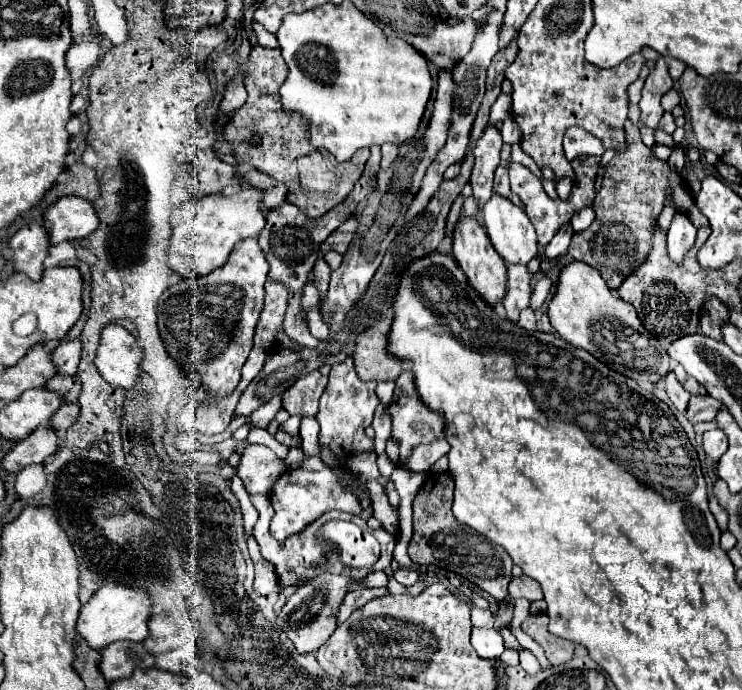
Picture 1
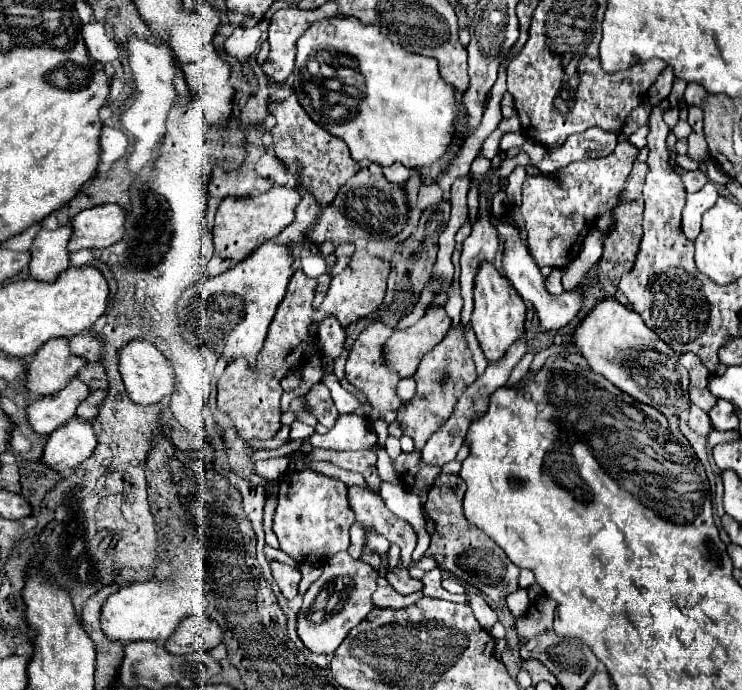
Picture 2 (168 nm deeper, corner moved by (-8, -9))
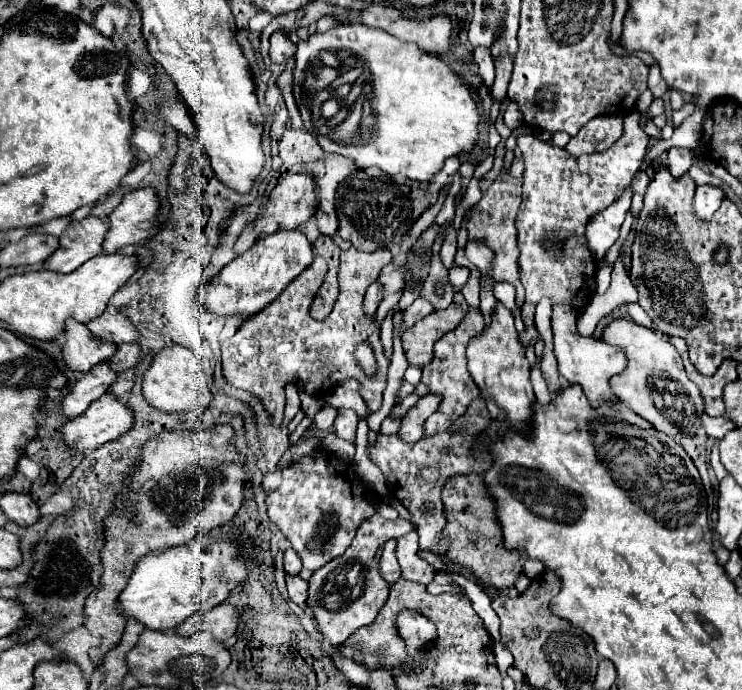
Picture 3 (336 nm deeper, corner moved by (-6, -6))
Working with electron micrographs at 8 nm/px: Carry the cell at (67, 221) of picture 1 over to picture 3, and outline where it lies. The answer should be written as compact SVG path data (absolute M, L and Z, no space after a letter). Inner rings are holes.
M135 189L123 195L121 203L109 213L109 227L103 239L103 251L115 253L123 245L133 245L149 237L143 229L145 223L153 221L159 203L153 189Z

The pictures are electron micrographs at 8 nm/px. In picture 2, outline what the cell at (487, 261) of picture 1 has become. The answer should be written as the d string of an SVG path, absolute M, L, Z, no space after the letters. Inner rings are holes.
M493 264L481 266L477 272L477 282L475 282L475 310L471 316L471 328L489 364L501 360L505 352L509 350L509 346L521 340L525 332L525 312L527 312L525 302L511 288L509 280L501 276Z

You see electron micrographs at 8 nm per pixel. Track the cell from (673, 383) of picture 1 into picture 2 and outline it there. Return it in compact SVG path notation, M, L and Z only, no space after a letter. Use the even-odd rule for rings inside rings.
M691 404L691 408L689 408L689 428L695 430L697 434L701 434L703 438L707 438L715 430L713 424L711 424L711 418L707 416L707 412L703 412L695 404Z

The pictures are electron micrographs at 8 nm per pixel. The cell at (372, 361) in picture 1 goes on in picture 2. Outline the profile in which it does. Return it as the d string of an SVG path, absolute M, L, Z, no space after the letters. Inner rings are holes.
M443 306L431 308L417 324L407 330L393 332L389 338L389 366L401 376L409 378L417 372L417 366L425 352L429 352L435 344L439 344L451 328L451 318L447 316Z

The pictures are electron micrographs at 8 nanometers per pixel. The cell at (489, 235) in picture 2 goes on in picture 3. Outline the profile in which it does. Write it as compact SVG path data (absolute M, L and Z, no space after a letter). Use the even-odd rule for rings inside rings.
M469 307L467 311L467 317L463 317L463 321L451 331L451 333L445 333L441 337L441 341L435 343L435 349L433 349L433 359L431 363L427 363L423 367L423 383L429 387L429 393L435 393L435 395L441 395L441 403L437 407L435 413L431 413L431 417L425 421L423 425L423 433L425 435L435 435L435 433L445 433L469 407L469 403L475 399L475 389L479 389L475 385L475 381L471 381L471 375L467 373L467 355L465 355L465 349L467 349L467 343L469 339L479 333L483 329L485 321L483 321L483 313L479 307Z

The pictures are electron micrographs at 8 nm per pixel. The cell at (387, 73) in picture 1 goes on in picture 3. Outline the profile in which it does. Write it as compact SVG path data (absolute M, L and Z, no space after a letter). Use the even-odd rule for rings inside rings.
M351 23L325 33L313 33L305 41L299 39L297 45L297 61L311 61L323 49L347 49L365 61L371 77L371 107L377 119L371 141L363 145L335 145L331 137L319 137L323 151L351 157L363 169L379 167L389 175L403 173L411 181L431 181L447 157L469 151L477 141L479 113L469 85L447 63L423 53L415 43L403 43L383 29Z

